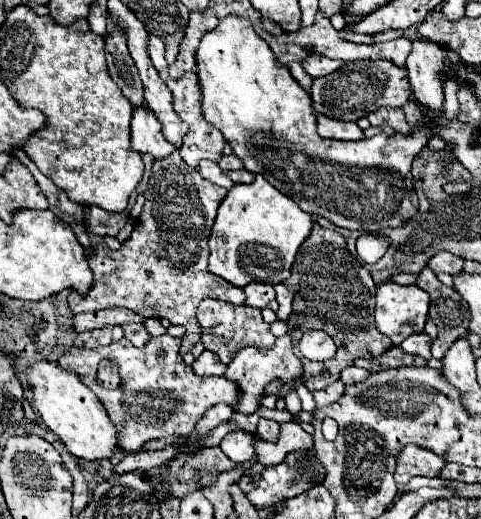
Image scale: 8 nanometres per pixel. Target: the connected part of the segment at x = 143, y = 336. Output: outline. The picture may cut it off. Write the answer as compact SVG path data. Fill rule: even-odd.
M142 325L142 331L124 331L124 337L126 337L132 345L136 345L136 347L142 347L142 345L150 339L148 331L144 329L144 325Z

